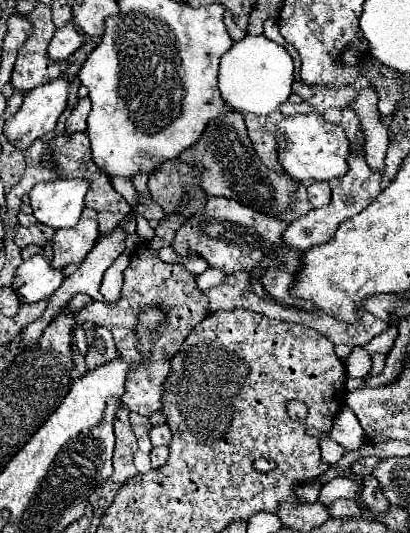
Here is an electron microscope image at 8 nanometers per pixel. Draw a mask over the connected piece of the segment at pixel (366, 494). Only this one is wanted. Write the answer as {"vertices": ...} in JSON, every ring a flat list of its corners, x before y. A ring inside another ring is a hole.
{"vertices":[[367,474,363,476,363,492,361,492,361,498,365,502,365,506,369,510,373,510,375,514,383,514,387,508,389,508,389,502,387,498,383,496,383,492,379,490,379,482,377,478,373,478,373,474]]}

